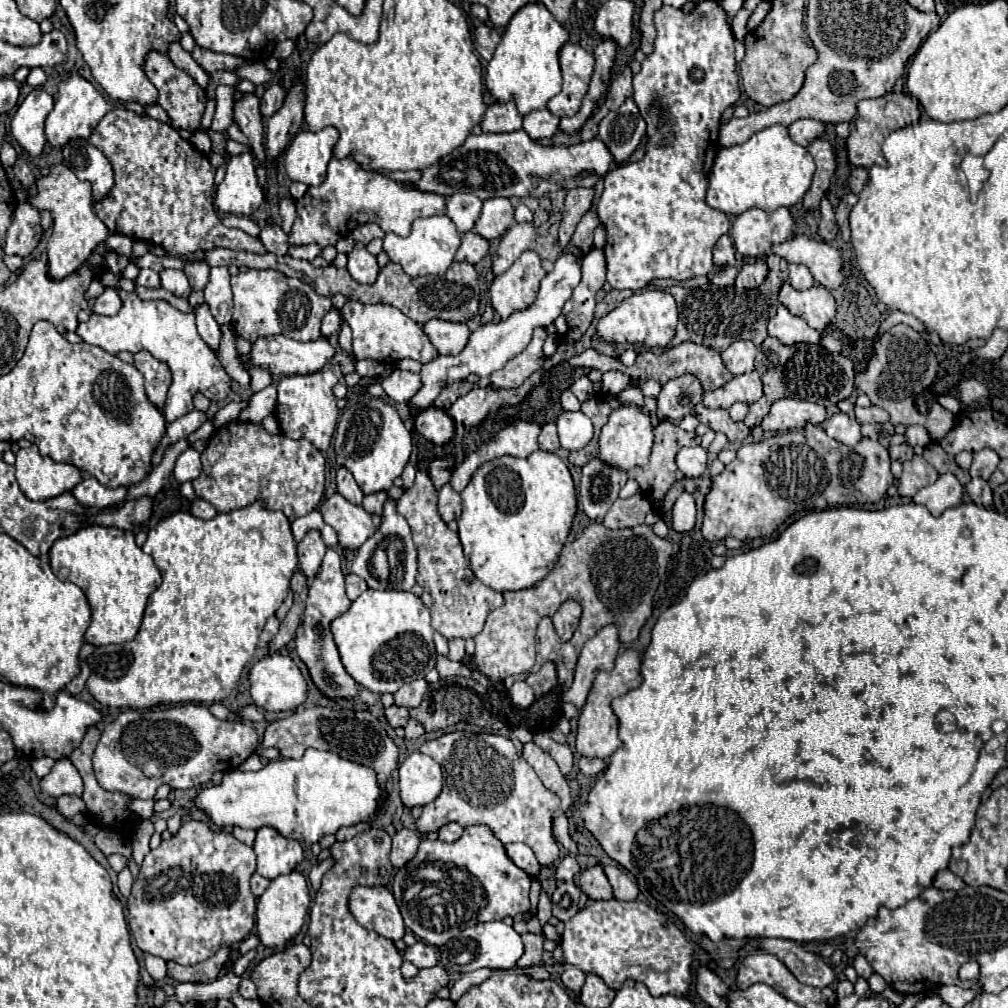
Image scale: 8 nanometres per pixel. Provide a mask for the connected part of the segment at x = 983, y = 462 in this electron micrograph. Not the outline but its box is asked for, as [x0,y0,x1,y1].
[970,449,1000,479]

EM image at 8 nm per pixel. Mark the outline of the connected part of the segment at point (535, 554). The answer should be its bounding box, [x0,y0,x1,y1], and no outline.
[458,451,576,591]

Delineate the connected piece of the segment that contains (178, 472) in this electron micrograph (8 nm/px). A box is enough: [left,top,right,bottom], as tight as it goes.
[174,447,202,483]

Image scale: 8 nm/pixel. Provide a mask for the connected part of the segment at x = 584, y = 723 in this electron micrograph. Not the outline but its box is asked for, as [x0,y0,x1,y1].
[576,649,640,759]

